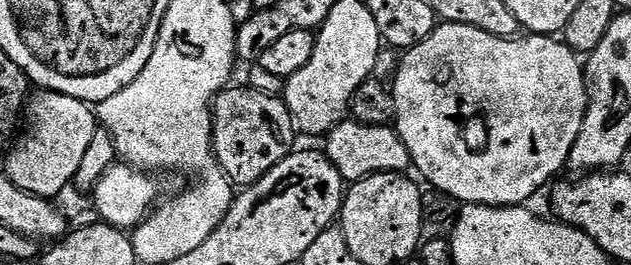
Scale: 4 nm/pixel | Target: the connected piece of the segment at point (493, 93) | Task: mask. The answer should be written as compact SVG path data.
M447 22L435 26L433 33L427 39L409 48L401 56L398 72L392 80L392 90L396 101L393 126L408 149L413 170L415 172L418 170L427 179L425 182L429 186L448 193L462 205L483 203L489 207L516 207L529 204L531 202L529 199L546 182L549 184L558 177L553 175L560 174L562 167L564 171L569 164L572 145L576 145L576 137L580 137L580 125L584 125L584 113L588 105L583 60L572 48L567 47L561 38L526 33L521 37L505 39L496 37L492 33L484 33L484 29L476 29L472 25Z

